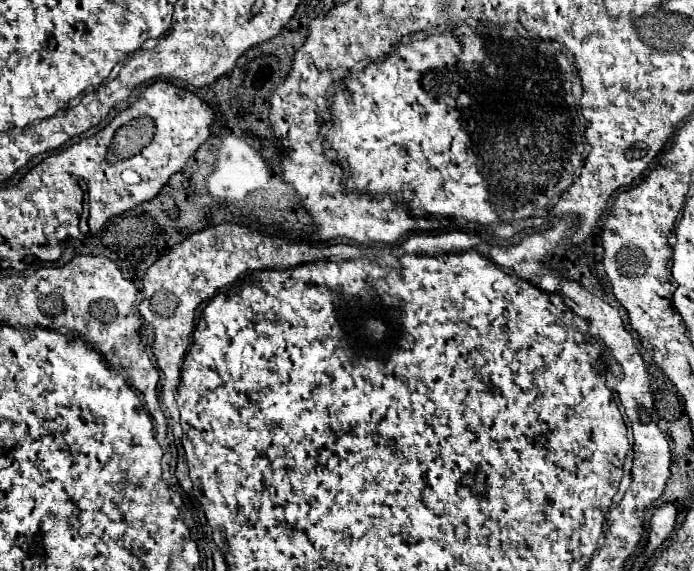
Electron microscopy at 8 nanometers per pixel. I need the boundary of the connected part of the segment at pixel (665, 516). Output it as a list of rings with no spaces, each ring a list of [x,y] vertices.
[[[664,503],[664,505],[660,505],[654,511],[654,515],[650,519],[650,531],[648,531],[646,551],[656,551],[666,541],[666,537],[674,529],[676,515],[678,515],[678,509],[672,503]]]

